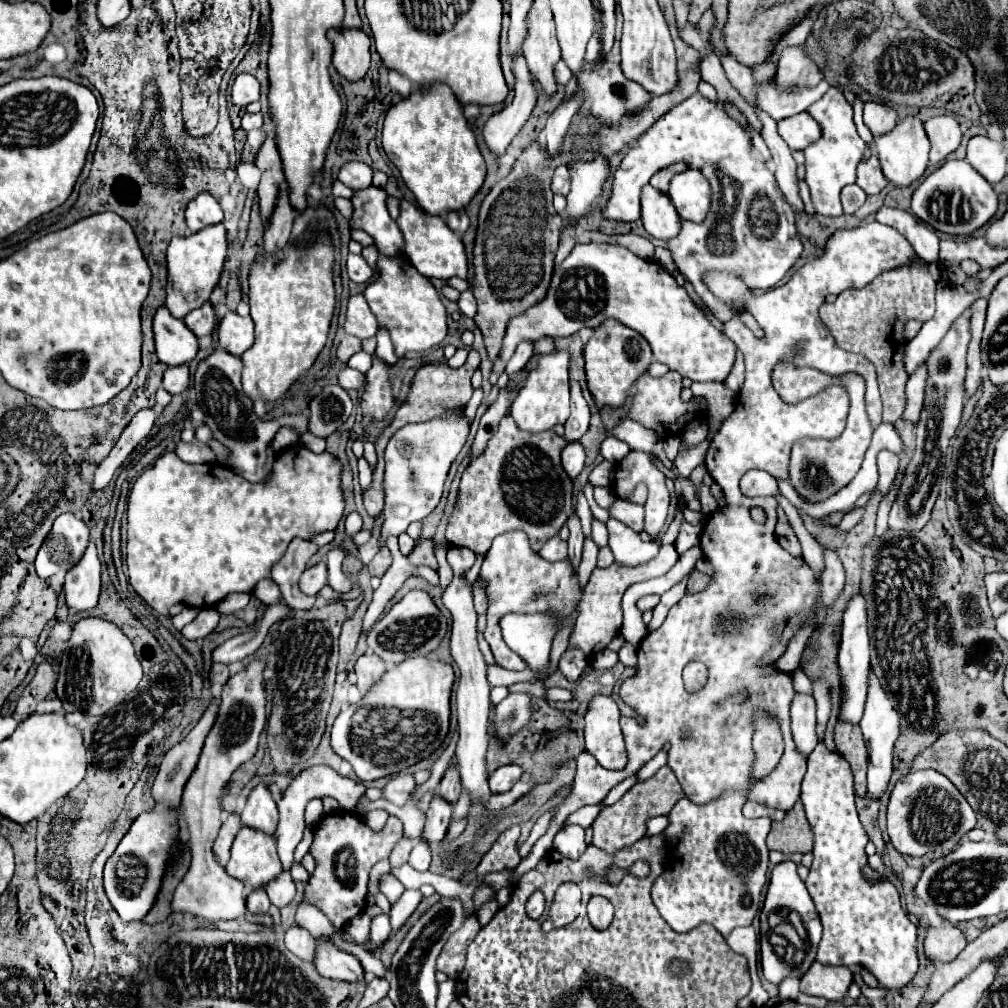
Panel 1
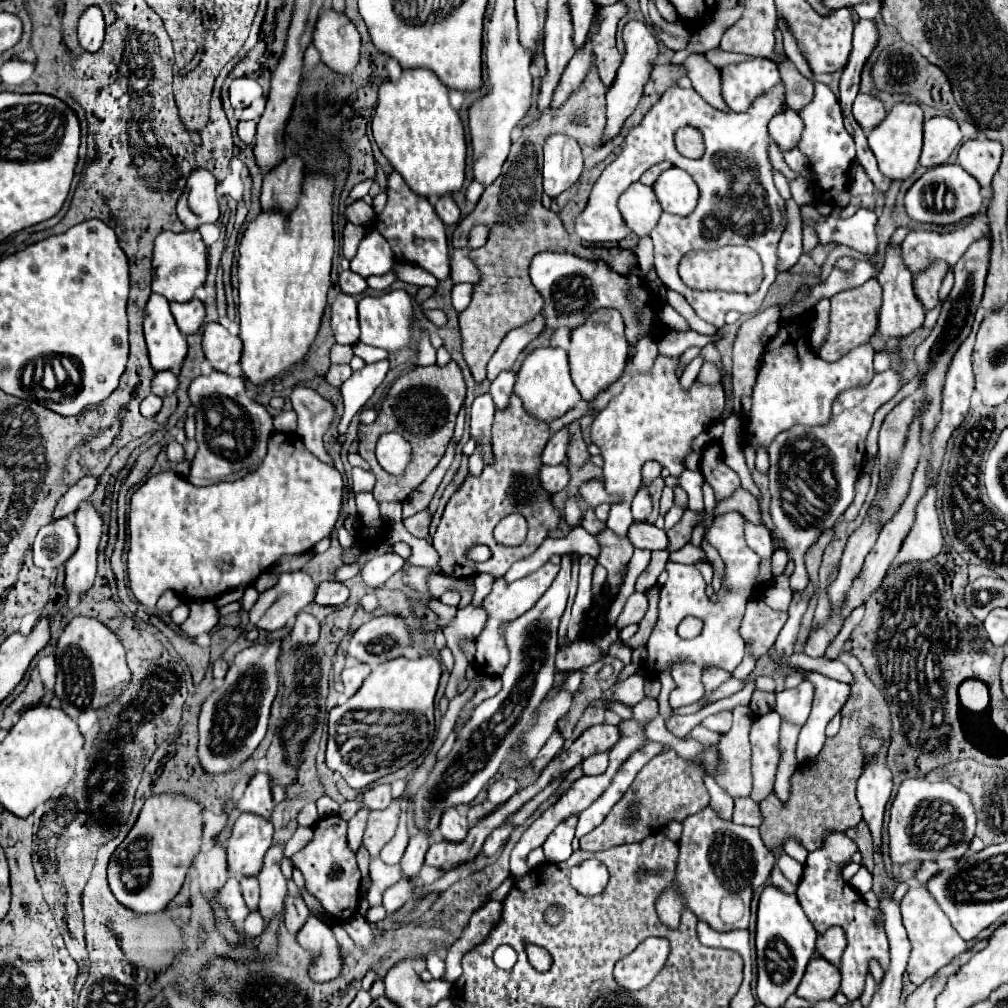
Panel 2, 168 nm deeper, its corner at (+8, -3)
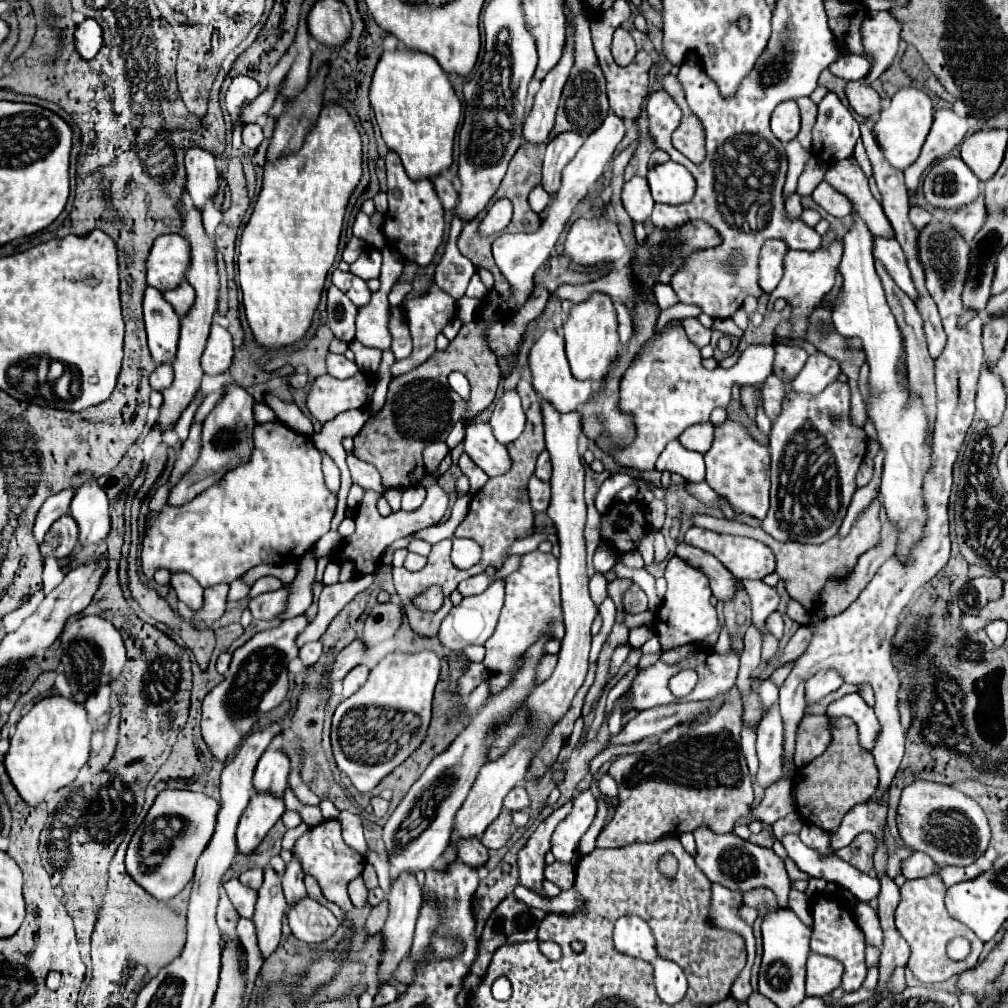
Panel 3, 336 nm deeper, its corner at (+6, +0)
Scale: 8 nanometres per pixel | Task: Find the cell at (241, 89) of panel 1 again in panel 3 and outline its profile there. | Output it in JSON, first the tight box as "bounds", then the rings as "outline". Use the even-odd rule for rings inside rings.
{"bounds":[226,77,260,115],"outline":[[[236,77],[230,83],[230,89],[226,93],[226,109],[230,115],[238,113],[238,109],[246,107],[254,97],[258,97],[260,85],[252,77]]]}

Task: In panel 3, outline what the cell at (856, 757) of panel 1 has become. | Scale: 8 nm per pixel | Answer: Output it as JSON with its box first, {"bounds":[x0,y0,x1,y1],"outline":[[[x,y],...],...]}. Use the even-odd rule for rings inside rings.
{"bounds":[794,717,878,833],"outline":[[[830,717],[832,741],[828,749],[806,767],[800,767],[794,777],[796,812],[805,823],[834,833],[842,817],[858,803],[868,801],[878,787],[878,771],[874,769],[872,755],[864,753],[858,745],[858,729],[850,717]]]}

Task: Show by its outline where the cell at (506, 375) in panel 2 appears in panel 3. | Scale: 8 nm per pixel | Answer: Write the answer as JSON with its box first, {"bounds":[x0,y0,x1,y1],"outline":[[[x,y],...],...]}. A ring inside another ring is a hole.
{"bounds":[490,391,526,445],"outline":[[[506,391],[496,407],[494,407],[494,413],[490,417],[490,427],[492,427],[492,433],[496,437],[496,441],[500,445],[510,445],[514,443],[522,429],[524,429],[524,423],[526,423],[526,417],[522,413],[522,405],[520,405],[520,397],[516,391]]]}

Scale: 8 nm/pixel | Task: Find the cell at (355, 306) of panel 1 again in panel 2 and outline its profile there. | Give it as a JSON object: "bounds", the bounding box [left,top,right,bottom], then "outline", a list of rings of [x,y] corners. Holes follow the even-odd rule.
{"bounds":[332,294,360,344],"outline":[[[338,294],[332,304],[332,330],[338,344],[356,344],[360,340],[360,324],[356,300],[350,294]]]}

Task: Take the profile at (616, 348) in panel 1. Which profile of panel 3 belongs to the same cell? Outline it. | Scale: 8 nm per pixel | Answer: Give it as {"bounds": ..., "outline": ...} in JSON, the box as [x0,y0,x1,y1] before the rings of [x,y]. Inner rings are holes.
{"bounds":[564,293,618,387],"outline":[[[592,293],[586,301],[576,303],[570,309],[568,321],[564,323],[564,339],[566,339],[566,355],[570,361],[572,375],[580,381],[592,381],[594,387],[598,387],[604,381],[604,375],[608,367],[616,361],[618,355],[618,321],[616,321],[616,309],[612,299],[606,293]]]}

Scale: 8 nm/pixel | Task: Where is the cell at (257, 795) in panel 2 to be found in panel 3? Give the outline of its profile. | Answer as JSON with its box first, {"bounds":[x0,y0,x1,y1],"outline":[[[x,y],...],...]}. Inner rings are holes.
{"bounds":[254,747,290,795],"outline":[[[268,747],[256,767],[254,773],[254,789],[258,793],[276,793],[282,795],[288,787],[288,773],[290,761],[280,747]]]}

